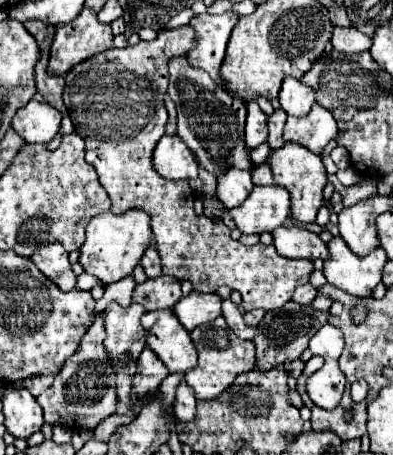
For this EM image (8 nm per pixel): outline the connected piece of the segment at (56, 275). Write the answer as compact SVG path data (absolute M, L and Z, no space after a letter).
M52 243L52 245L40 247L32 255L32 261L62 291L70 291L70 289L76 287L76 275L72 271L70 261L68 261L68 251L64 251L64 247L60 243Z

